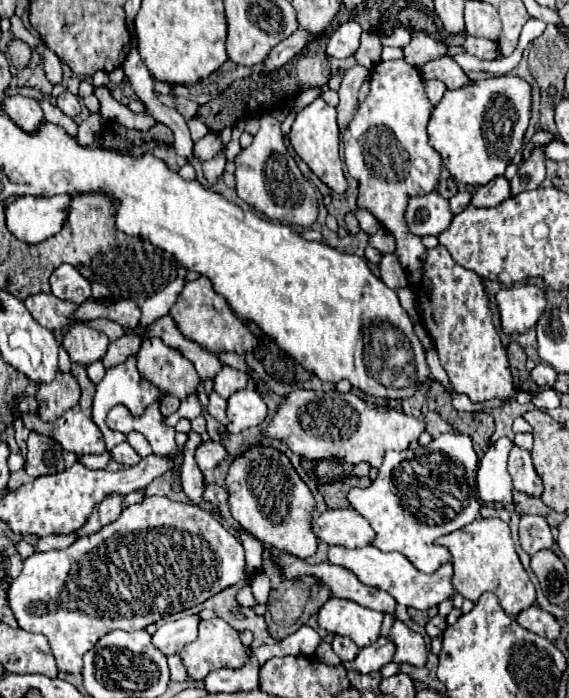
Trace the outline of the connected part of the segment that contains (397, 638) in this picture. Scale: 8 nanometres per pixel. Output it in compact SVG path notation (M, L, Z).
M394 620L394 626L390 630L390 638L396 644L396 654L394 654L396 664L398 662L408 662L416 668L426 666L428 648L426 648L424 638L418 632L406 628L400 620Z

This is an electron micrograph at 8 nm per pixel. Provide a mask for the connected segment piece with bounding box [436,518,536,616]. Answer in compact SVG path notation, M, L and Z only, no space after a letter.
M476 518L472 524L448 536L442 536L440 540L436 540L436 544L450 550L454 564L452 586L464 598L476 602L482 592L494 592L504 612L510 616L516 616L518 612L536 602L534 584L528 578L526 570L522 568L508 524L502 522L500 518Z

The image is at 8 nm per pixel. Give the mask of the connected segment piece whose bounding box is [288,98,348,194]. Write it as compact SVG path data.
M316 98L312 104L308 104L304 110L298 112L292 130L288 134L290 144L294 148L294 152L308 164L308 168L334 192L344 194L346 192L346 178L344 178L344 170L342 170L342 160L338 156L338 138L340 138L340 130L336 124L336 108L328 106L322 98Z

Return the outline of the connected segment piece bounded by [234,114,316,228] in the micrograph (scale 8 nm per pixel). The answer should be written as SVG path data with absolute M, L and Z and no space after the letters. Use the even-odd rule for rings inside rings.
M262 116L260 118L260 130L254 136L254 142L240 150L240 154L234 158L236 170L236 192L238 196L268 216L270 220L286 220L286 224L292 226L312 226L316 220L316 192L302 176L300 168L296 166L294 158L288 154L288 148L284 144L284 134L280 130L280 122L274 116ZM268 162L268 172L266 172ZM268 174L268 182L266 182ZM268 190L268 196L266 196Z

